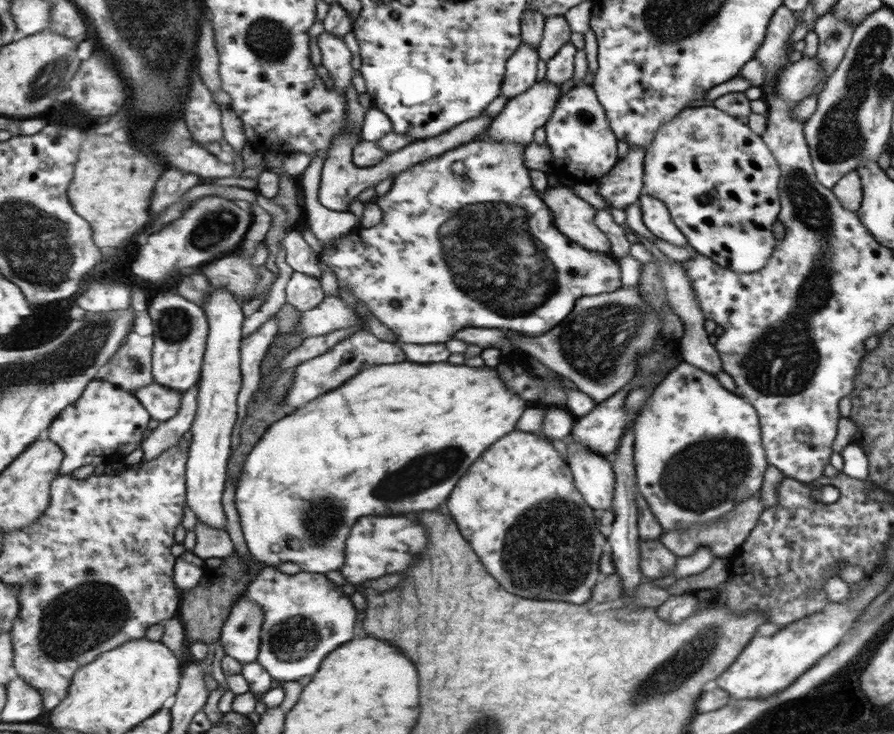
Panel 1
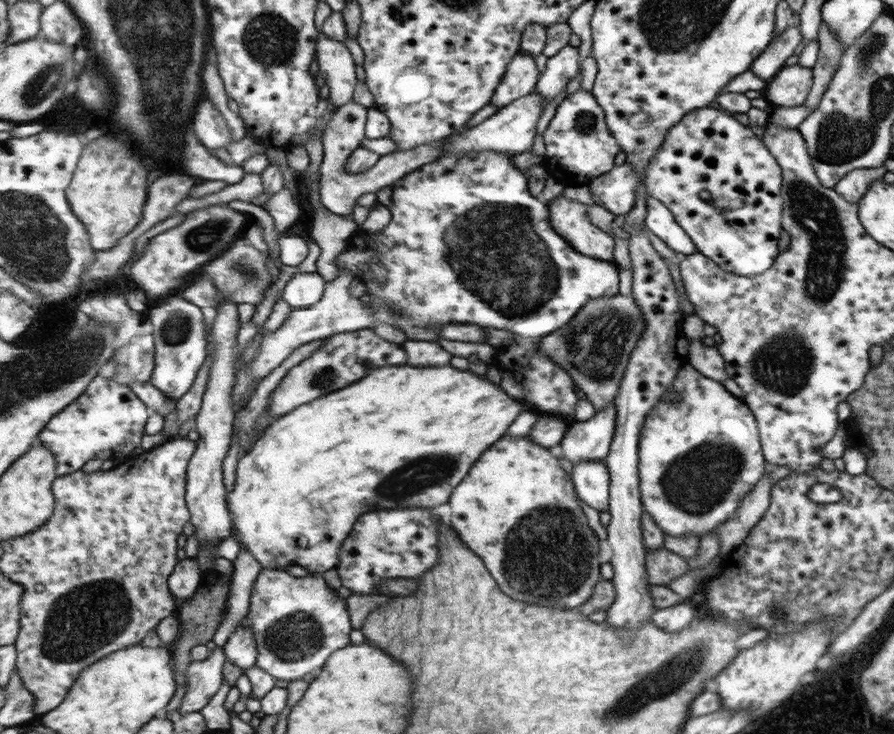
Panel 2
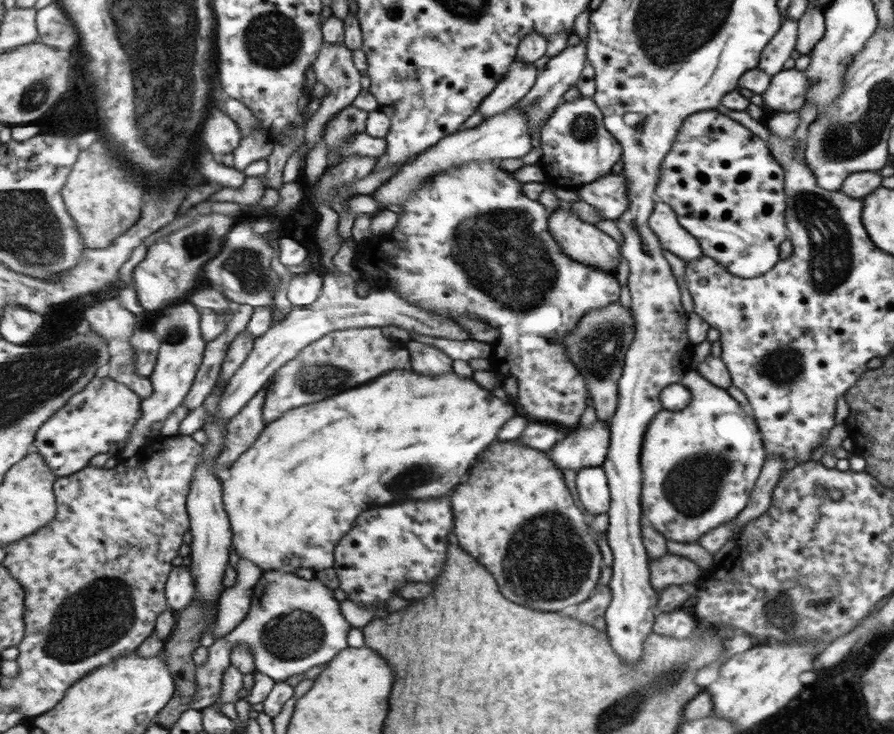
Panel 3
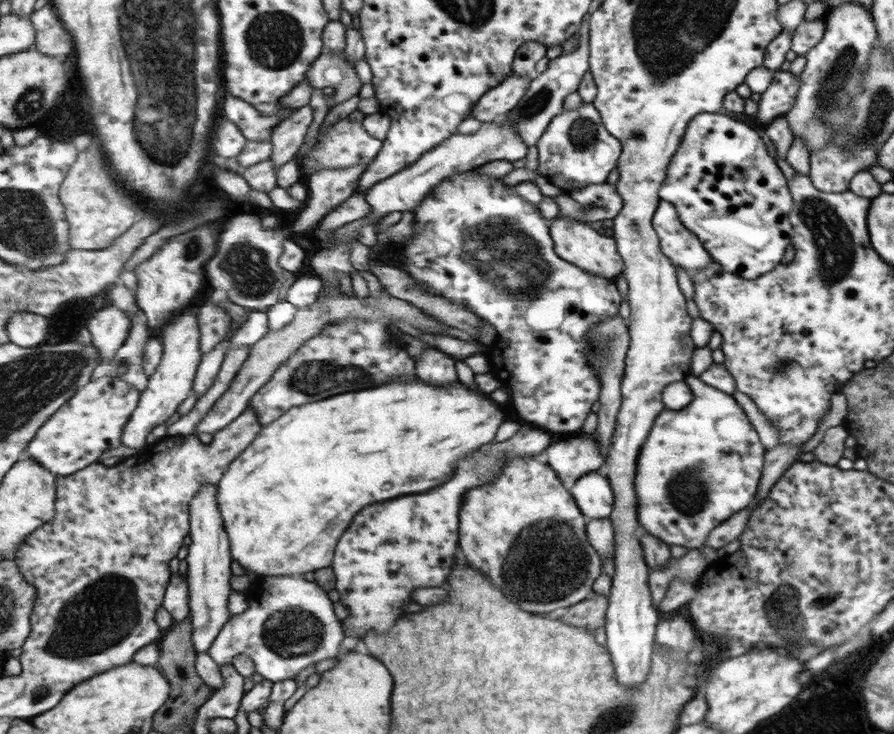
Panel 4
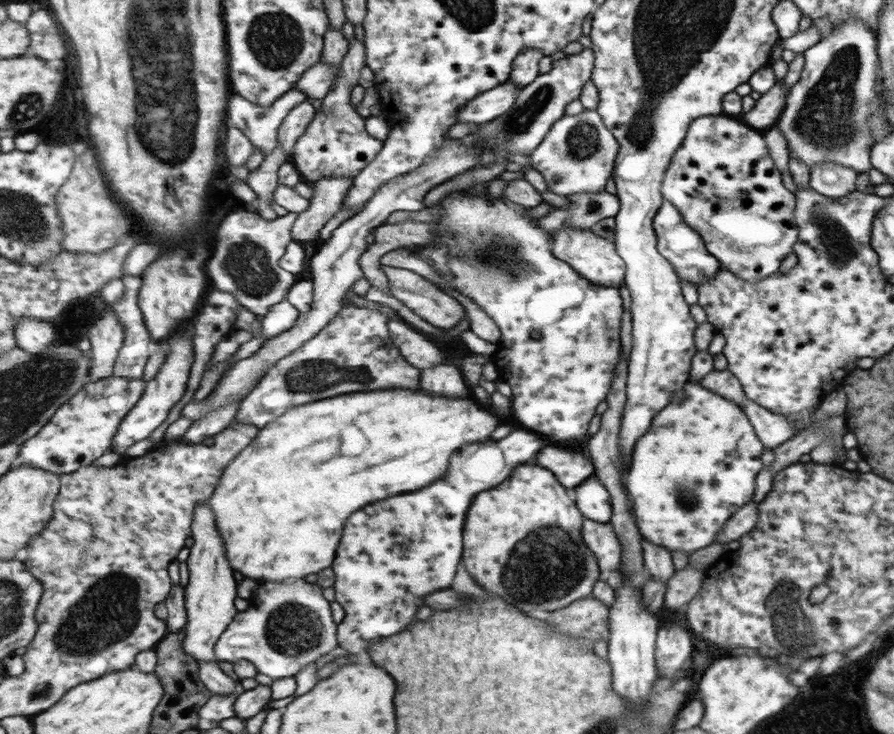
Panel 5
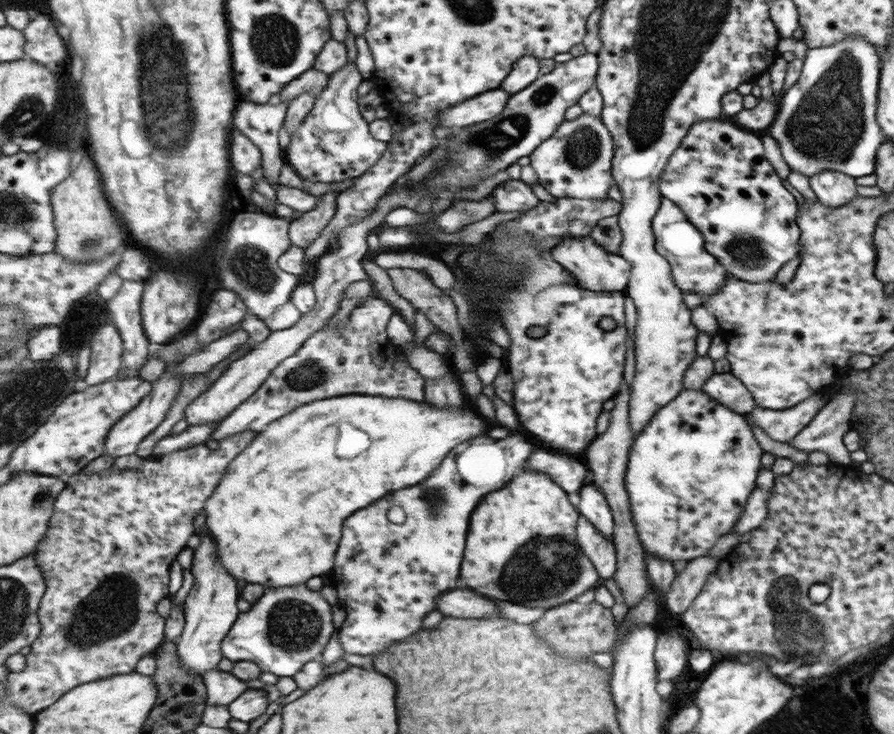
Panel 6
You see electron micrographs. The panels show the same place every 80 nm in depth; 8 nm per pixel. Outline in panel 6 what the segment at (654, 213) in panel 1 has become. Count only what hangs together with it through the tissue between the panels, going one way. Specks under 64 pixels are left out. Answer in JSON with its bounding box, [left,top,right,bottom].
[652,197,727,296]

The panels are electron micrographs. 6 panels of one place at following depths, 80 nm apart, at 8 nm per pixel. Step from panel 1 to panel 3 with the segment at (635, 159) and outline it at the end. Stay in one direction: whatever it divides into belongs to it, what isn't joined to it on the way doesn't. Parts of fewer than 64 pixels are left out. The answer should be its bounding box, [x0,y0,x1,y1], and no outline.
[577,173,628,219]

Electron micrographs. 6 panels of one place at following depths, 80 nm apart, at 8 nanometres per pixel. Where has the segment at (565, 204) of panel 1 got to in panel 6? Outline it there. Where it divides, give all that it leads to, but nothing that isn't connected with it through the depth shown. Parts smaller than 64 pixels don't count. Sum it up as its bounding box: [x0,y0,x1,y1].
[552,236,631,292]

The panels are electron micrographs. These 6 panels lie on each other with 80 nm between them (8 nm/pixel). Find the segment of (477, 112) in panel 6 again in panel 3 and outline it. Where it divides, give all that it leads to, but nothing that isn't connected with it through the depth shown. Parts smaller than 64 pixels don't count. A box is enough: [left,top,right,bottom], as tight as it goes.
[479,61,539,118]

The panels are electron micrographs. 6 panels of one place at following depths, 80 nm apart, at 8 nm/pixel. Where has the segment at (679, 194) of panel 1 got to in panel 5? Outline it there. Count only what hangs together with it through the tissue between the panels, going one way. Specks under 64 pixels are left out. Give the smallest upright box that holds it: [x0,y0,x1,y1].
[660,114,797,281]

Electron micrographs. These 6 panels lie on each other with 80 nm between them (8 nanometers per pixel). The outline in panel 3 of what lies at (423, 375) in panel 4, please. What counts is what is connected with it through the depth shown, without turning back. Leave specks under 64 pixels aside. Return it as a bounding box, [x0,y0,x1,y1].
[404,341,453,374]

